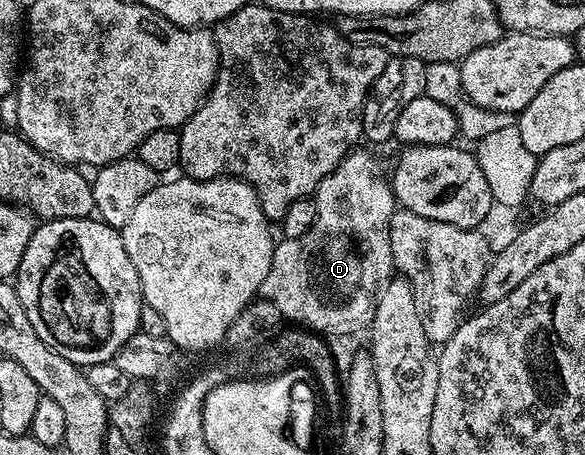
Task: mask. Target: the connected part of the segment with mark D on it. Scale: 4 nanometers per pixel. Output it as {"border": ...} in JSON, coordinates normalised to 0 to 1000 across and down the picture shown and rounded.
{"border":[[[609,327],[600,332],[576,363],[576,371],[569,371],[569,380],[562,380],[545,400],[545,413],[540,415],[535,431],[542,451],[542,486],[535,486],[535,503],[528,503],[528,512],[521,512],[521,521],[508,521],[506,525],[479,523],[468,536],[470,554],[467,556],[467,574],[460,582],[460,609],[453,609],[448,655],[458,657],[467,670],[474,670],[474,679],[480,679],[485,703],[501,708],[518,723],[530,723],[540,732],[550,732],[554,738],[566,736],[600,736],[605,727],[632,721],[641,681],[648,668],[648,646],[653,644],[656,631],[668,620],[672,611],[672,580],[668,574],[668,532],[665,530],[665,495],[668,492],[668,470],[679,462],[675,444],[675,426],[668,422],[668,404],[648,387],[648,376],[641,369],[641,349],[627,332]]]}

